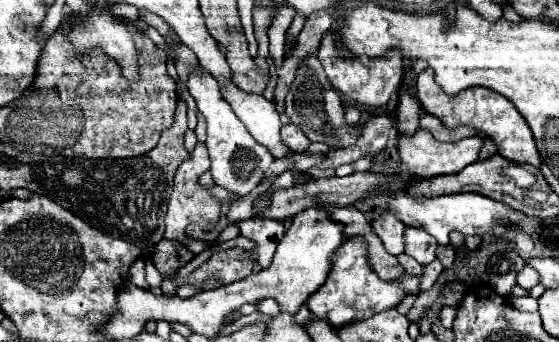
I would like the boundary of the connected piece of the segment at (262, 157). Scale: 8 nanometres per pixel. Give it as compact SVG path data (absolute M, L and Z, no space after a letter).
M197 67L189 75L187 89L195 97L197 109L207 119L207 149L209 149L209 157L211 157L211 175L213 175L213 181L217 185L229 189L229 191L239 193L239 195L251 193L261 183L265 171L275 161L273 155L269 153L269 149L265 149L263 145L253 141L251 133L235 117L235 113L231 111L229 103L221 97L219 83L217 83L217 79L211 73L207 73L201 67Z

